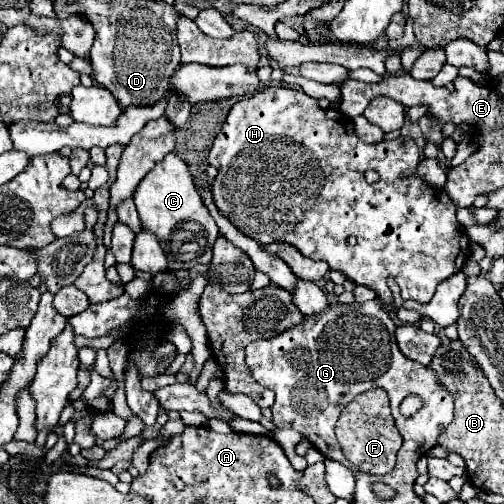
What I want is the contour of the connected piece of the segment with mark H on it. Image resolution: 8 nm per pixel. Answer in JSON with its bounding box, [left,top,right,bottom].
[208,87,470,303]

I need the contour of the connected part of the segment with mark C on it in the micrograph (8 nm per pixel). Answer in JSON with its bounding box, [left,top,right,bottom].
[134,153,218,269]

